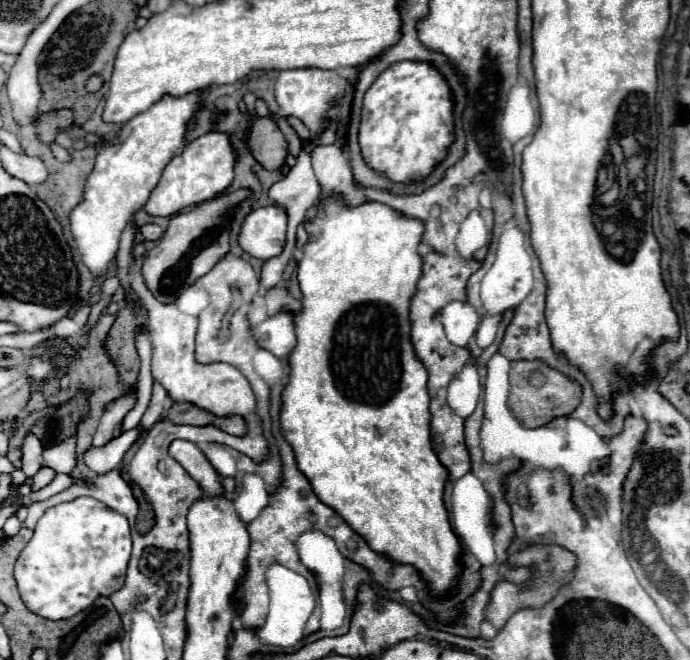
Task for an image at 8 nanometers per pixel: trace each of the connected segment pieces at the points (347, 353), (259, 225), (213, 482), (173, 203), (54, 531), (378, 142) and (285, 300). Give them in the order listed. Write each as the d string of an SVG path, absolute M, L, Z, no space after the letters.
M324 198L320 206L322 206L324 214L306 222L308 234L316 236L316 238L314 238L314 242L310 242L306 246L304 256L298 262L298 282L300 282L300 288L304 294L304 302L302 302L304 310L300 314L296 314L296 320L294 320L298 344L296 344L294 352L288 356L290 382L282 392L284 406L282 406L282 414L280 414L280 428L282 428L284 438L292 444L292 450L296 454L296 464L300 466L304 476L310 480L312 490L316 490L316 496L326 506L332 506L348 522L348 526L352 526L352 530L356 530L356 534L360 534L368 542L368 546L374 552L386 556L394 564L412 564L414 570L424 580L424 584L428 586L428 592L432 598L448 598L452 592L452 586L458 584L458 580L464 572L464 566L460 562L464 556L464 550L462 550L458 536L454 534L454 530L450 526L448 512L444 506L444 486L448 480L448 470L444 468L444 464L438 460L436 452L432 450L430 412L428 412L430 396L426 390L428 372L412 348L410 320L408 320L410 298L414 296L416 282L422 274L422 258L418 254L418 244L420 244L420 238L424 232L424 224L420 220L400 216L392 208L378 204L378 202L366 202L366 204L356 206L356 208L346 208L342 202L338 202L334 198Z
M266 206L246 216L240 246L254 258L268 260L280 256L286 246L286 222L288 214L280 206Z
M174 440L168 448L170 456L182 464L182 468L198 482L206 498L220 498L224 496L224 488L220 482L220 474L212 468L200 448L186 440Z
M208 132L186 144L184 152L170 160L164 168L158 186L152 190L144 210L154 216L172 216L180 208L200 204L224 192L234 180L234 168L238 162L236 148L230 142L230 132Z
M76 498L72 502L50 508L36 524L32 540L16 560L14 576L26 608L48 620L66 620L92 606L98 596L112 596L124 586L126 570L132 554L132 538L128 518L94 498Z
M394 62L366 90L358 144L366 166L390 182L426 180L446 158L454 140L454 94L432 62Z
M276 286L272 288L268 294L266 294L266 306L268 306L268 316L274 316L276 312L280 312L282 308L284 310L294 310L294 312L300 312L302 310L302 304L296 302L282 286Z

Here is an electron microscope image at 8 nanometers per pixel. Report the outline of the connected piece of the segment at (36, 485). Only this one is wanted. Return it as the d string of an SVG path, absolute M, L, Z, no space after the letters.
M42 468L34 478L32 478L32 490L40 490L44 486L48 486L52 480L56 478L56 472L52 468Z

